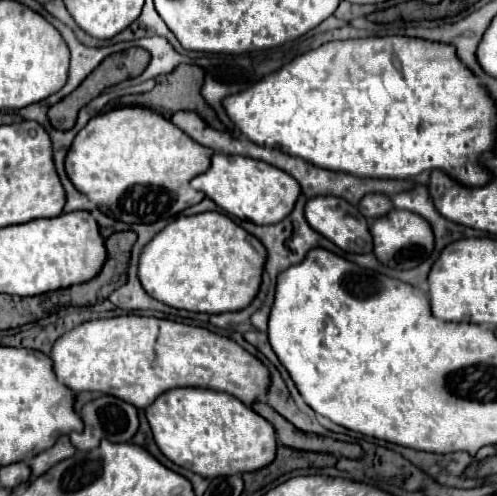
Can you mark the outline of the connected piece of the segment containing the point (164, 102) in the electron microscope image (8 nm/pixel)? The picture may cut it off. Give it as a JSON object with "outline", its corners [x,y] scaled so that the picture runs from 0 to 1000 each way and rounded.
{"outline":[[[358,131],[346,147],[314,155],[306,183],[282,192],[282,212],[342,240],[354,224],[394,224],[410,232],[402,196],[406,139],[394,131]]]}

